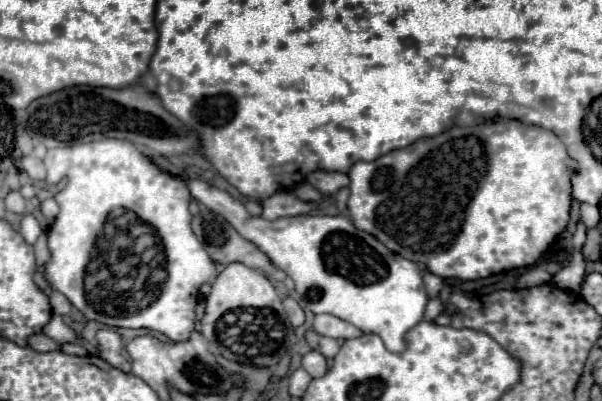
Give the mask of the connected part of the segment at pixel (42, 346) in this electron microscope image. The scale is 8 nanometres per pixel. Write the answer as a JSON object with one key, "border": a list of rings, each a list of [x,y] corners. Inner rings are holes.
{"border":[[[37,333],[29,339],[29,347],[39,351],[39,353],[47,353],[47,351],[57,351],[59,349],[59,343],[55,343],[53,339],[49,339],[47,335],[43,333]]]}

